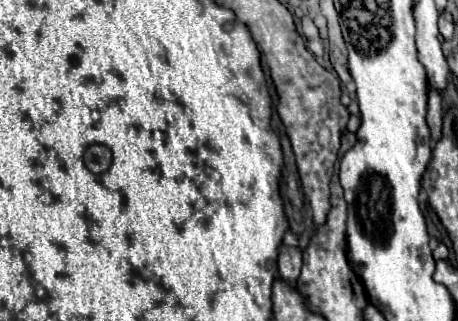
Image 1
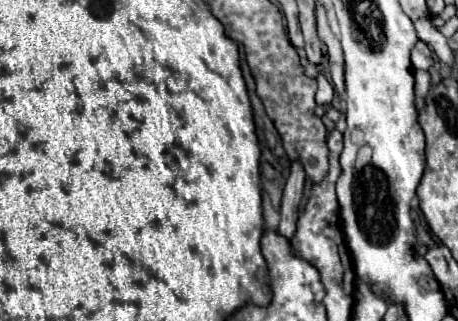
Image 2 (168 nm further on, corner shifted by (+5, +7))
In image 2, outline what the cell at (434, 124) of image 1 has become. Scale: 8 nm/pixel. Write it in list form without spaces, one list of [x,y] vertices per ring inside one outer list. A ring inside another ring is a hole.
[[[415,70],[415,104],[419,110],[425,108],[425,98],[431,88],[431,76],[425,70]]]

